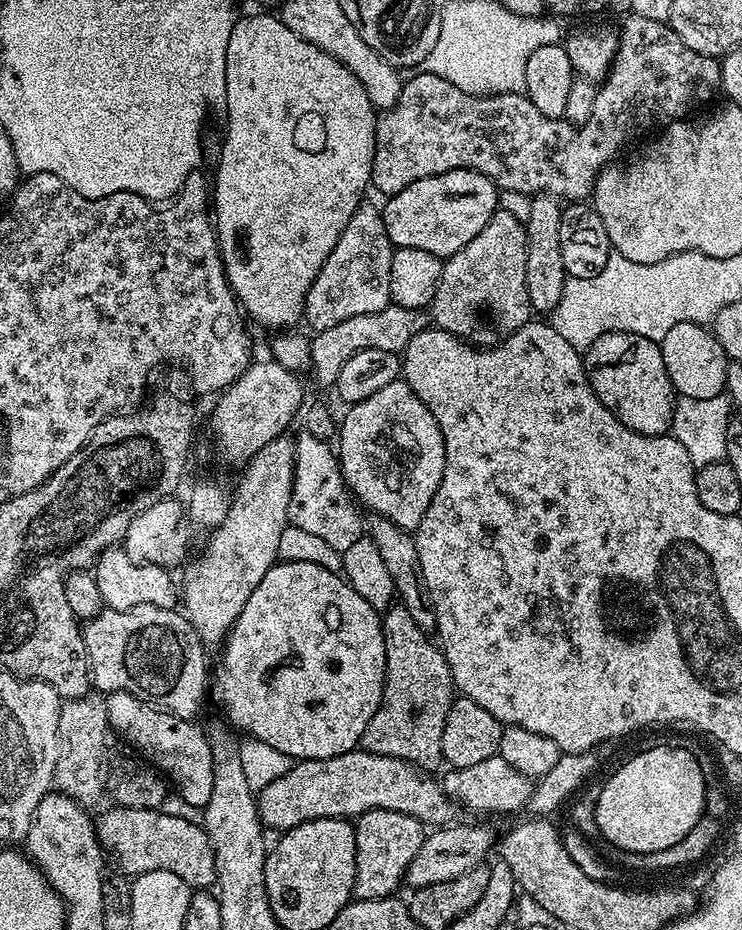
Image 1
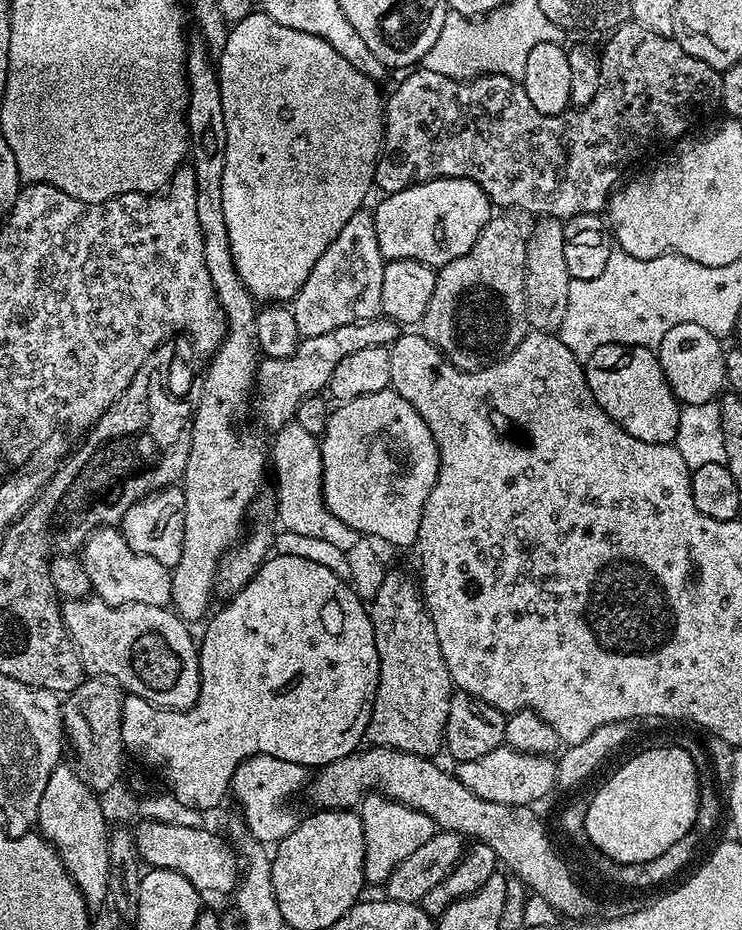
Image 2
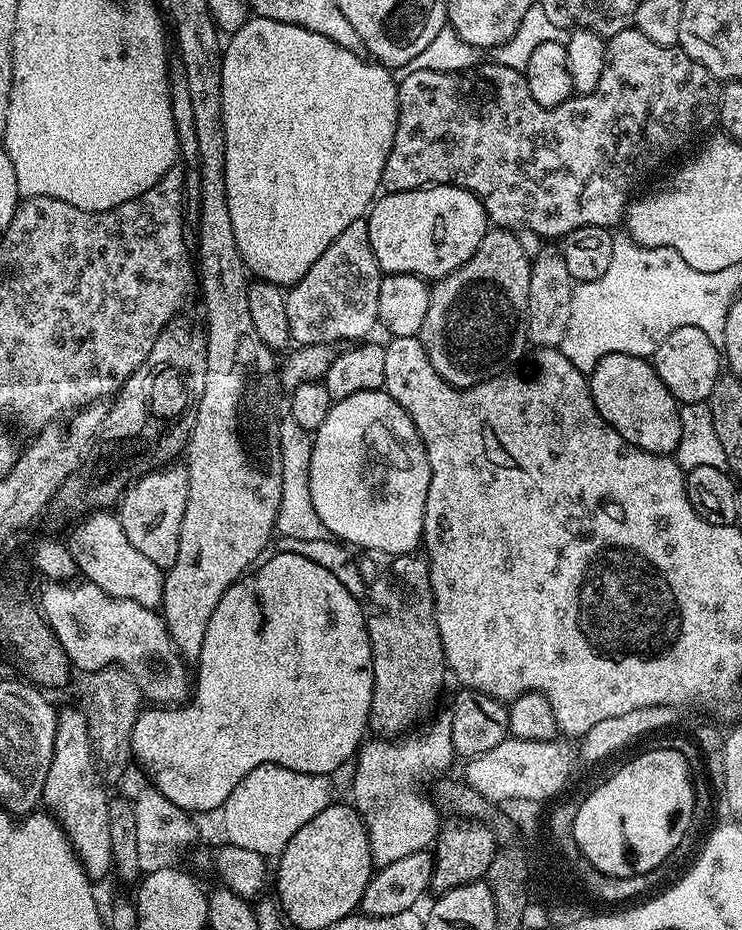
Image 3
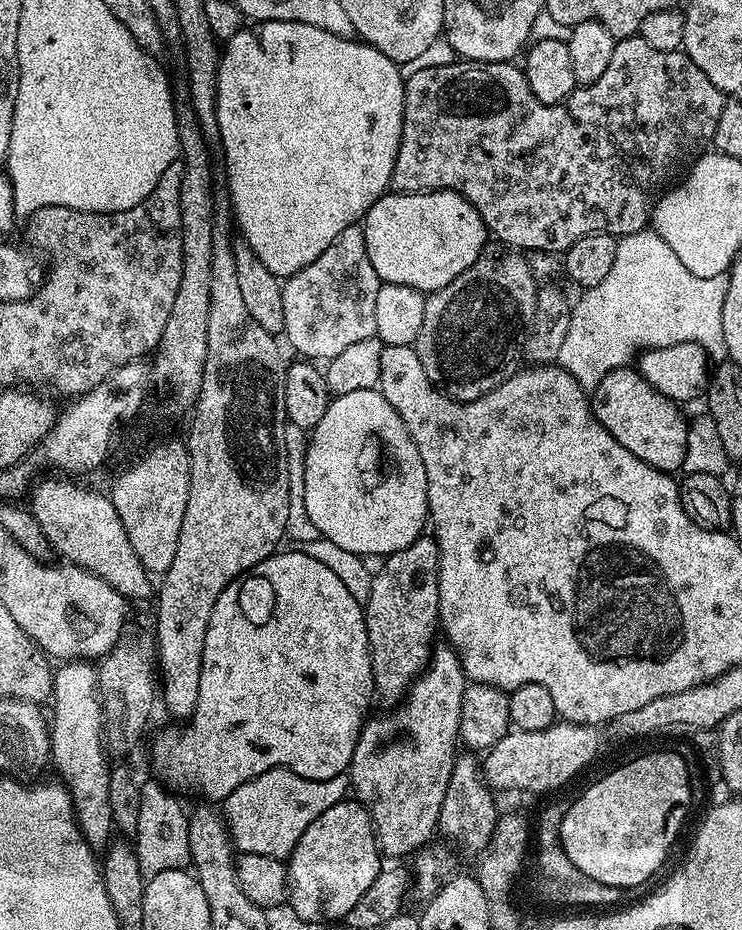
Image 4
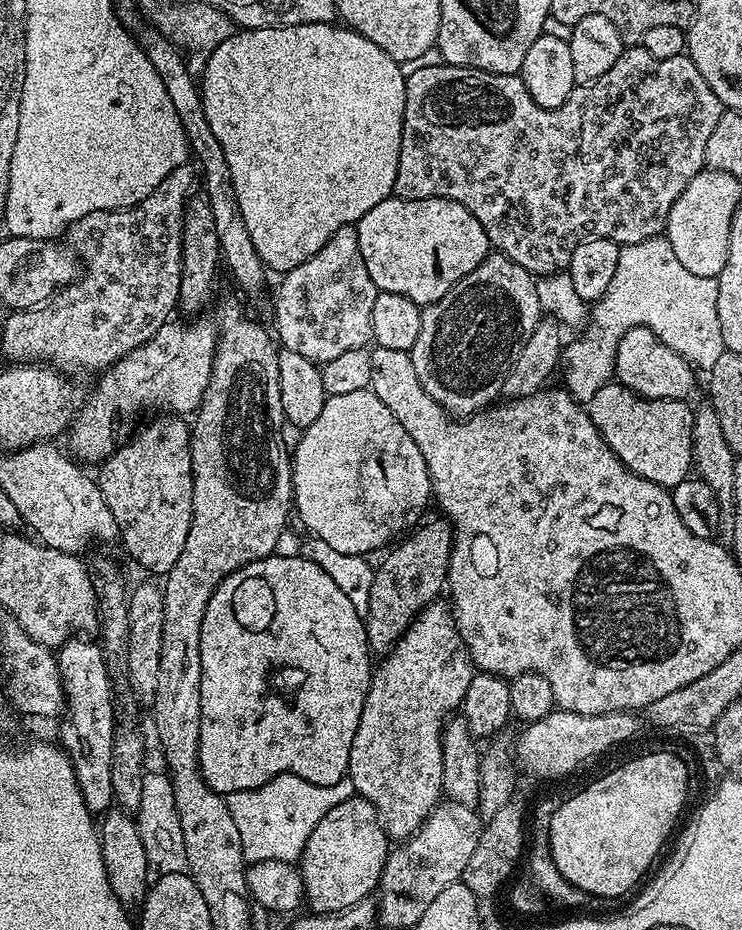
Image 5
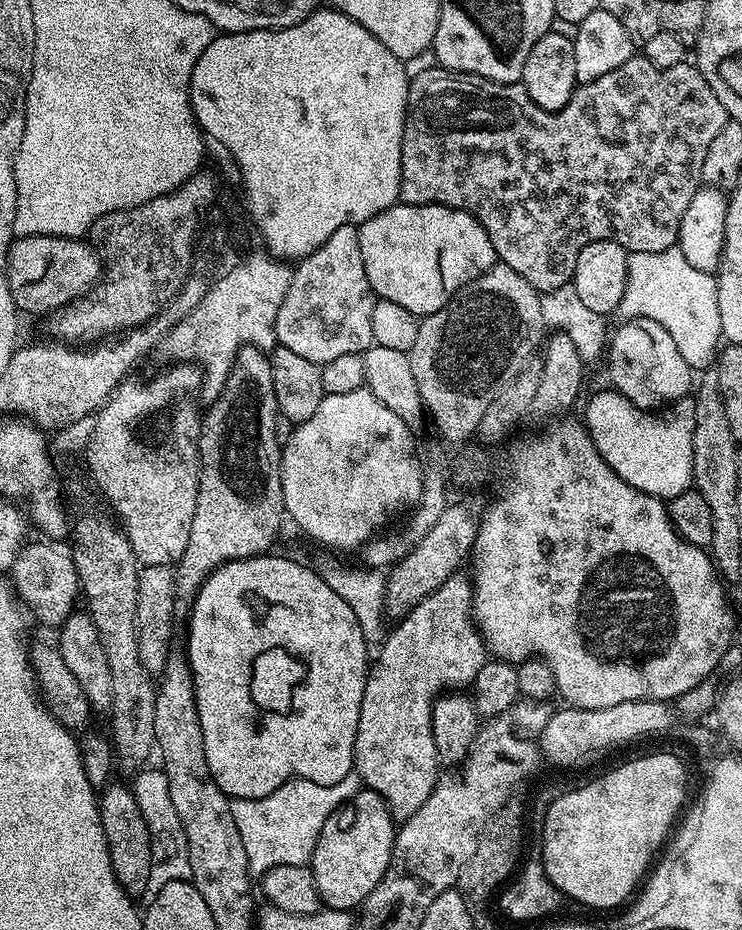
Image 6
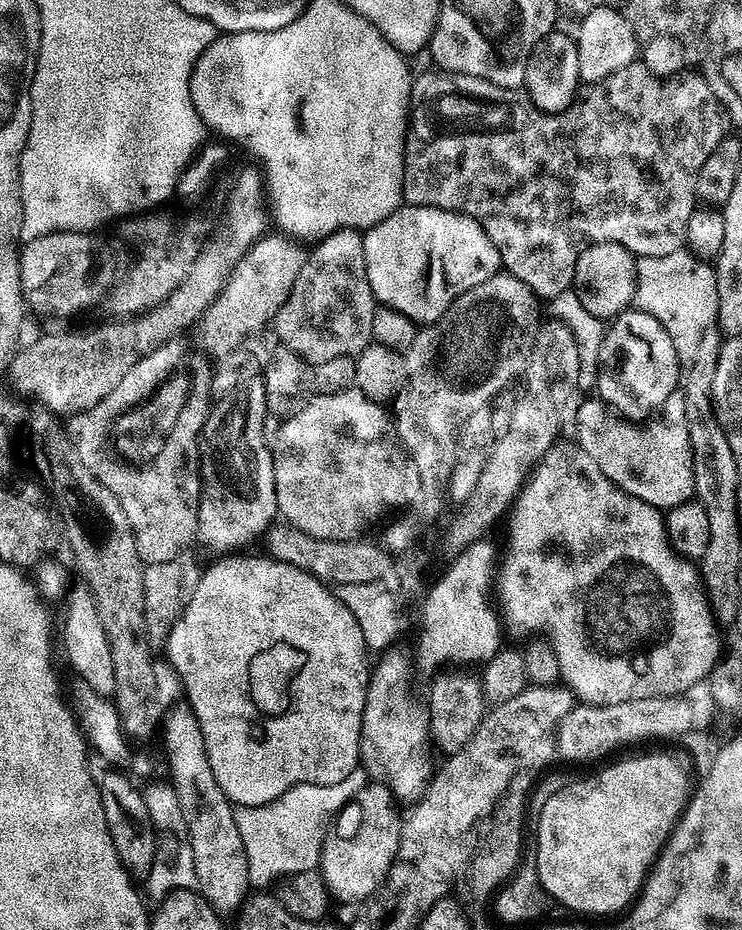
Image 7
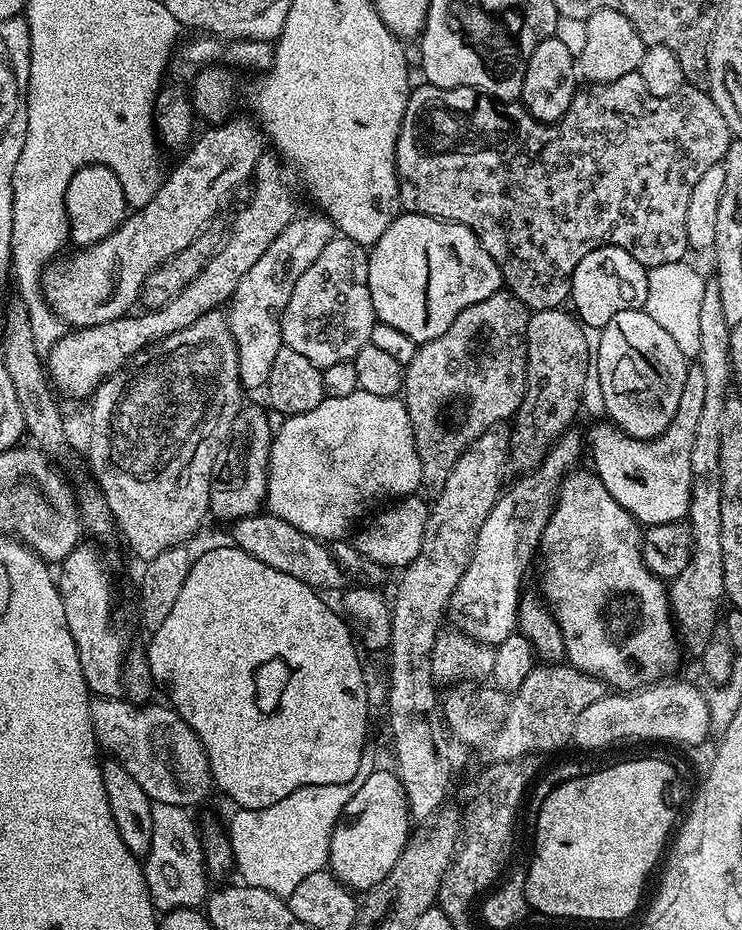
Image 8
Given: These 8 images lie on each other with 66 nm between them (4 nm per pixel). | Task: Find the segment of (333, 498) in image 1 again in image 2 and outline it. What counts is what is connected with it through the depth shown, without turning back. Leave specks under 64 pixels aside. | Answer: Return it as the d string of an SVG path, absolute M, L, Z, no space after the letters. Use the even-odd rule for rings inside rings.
M294 420L283 424L274 433L270 462L276 472L278 482L278 502L276 512L281 529L301 535L316 536L347 552L362 539L361 533L346 526L344 522L325 506L324 475L319 437L303 429Z

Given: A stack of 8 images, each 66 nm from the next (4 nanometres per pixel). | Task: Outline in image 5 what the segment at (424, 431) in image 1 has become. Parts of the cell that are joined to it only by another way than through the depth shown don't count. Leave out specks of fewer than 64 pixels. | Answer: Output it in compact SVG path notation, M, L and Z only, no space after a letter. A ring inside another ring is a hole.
M366 388L354 390L354 394L329 396L328 401L322 406L322 414L318 414L318 419L310 422L310 426L303 429L301 441L298 442L296 450L291 453L290 459L292 461L292 502L295 515L300 515L301 522L312 531L309 533L313 537L323 540L341 554L367 557L368 552L378 551L383 544L391 545L397 538L403 537L405 533L415 529L421 523L420 515L423 514L424 507L433 499L430 474L426 470L426 458L422 458L422 450L418 450L418 446L414 446L414 438L410 438L410 434L402 430L402 422L398 422L398 418L394 418L394 414L386 410L386 405Z

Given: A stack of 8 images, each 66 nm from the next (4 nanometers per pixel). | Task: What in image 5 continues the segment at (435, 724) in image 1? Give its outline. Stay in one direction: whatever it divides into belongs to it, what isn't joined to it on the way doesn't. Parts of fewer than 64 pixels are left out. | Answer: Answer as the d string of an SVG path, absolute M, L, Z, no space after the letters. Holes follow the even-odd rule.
M443 518L432 520L429 524L421 523L392 550L380 566L378 564L373 574L364 626L368 635L368 647L376 654L391 652L394 645L404 637L406 629L416 621L416 615L428 604L437 603L439 596L436 595L445 591L452 553L452 526Z

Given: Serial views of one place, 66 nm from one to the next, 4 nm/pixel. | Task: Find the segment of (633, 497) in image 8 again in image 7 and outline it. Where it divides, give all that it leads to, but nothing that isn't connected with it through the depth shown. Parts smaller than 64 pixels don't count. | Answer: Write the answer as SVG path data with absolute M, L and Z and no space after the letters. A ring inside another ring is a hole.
M581 399L574 425L575 443L586 450L596 462L598 468L610 478L626 494L646 502L651 508L667 510L684 504L693 499L694 474L692 473L692 454L690 434L690 412L684 408L672 408L668 406L663 409L661 420L653 424L631 424L620 416L615 416L600 400Z

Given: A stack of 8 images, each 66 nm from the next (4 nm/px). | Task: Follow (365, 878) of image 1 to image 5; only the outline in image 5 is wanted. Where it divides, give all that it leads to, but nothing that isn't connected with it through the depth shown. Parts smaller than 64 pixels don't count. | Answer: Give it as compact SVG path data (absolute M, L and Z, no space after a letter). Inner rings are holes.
M443 602L425 606L416 615L416 621L406 629L404 637L381 660L384 661L381 664L379 661L375 665L372 681L366 694L366 702L362 706L362 718L358 722L358 730L354 734L347 779L351 780L355 795L366 798L366 802L370 802L370 806L374 806L374 810L380 819L380 828L388 835L389 841L399 842L407 840L408 837L416 833L422 826L422 822L436 809L437 804L441 803L444 786L444 779L442 778L442 730L444 729L444 721L463 705L466 689L469 688L474 675L474 665L468 653L468 648L462 642L462 638L456 629L456 620L452 617L452 609L447 603L443 604Z

